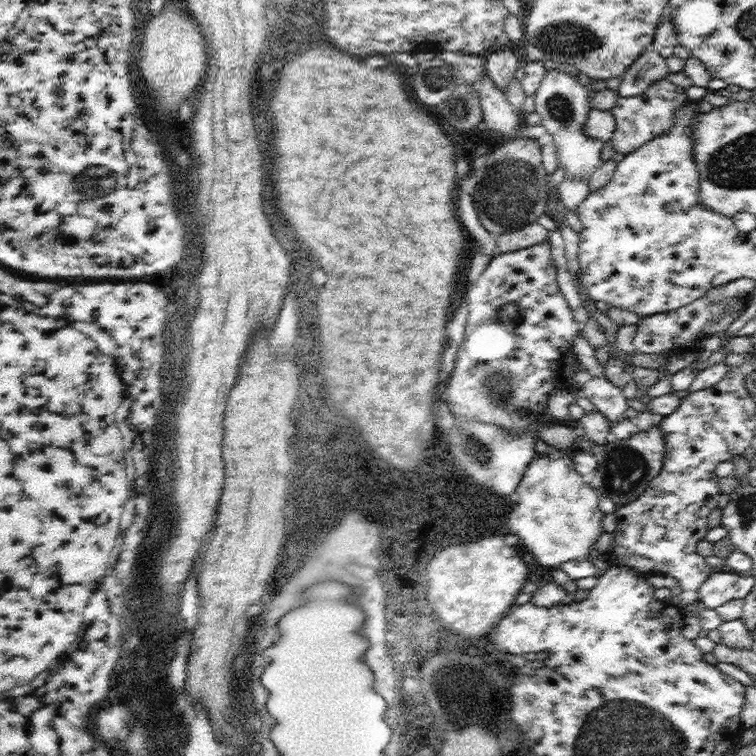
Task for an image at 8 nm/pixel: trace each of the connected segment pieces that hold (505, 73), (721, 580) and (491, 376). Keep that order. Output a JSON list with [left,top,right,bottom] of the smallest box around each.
[[483,46,517,90],[699,570,755,608],[445,240,581,432]]

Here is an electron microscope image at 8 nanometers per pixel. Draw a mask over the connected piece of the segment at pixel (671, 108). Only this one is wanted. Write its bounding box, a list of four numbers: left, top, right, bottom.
[611,76,693,156]

